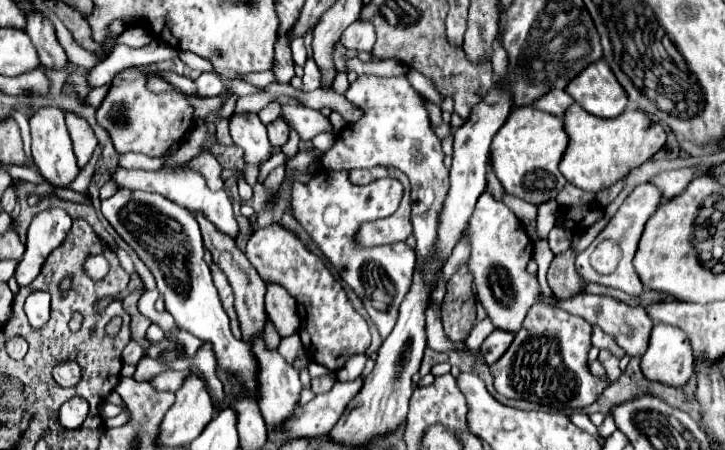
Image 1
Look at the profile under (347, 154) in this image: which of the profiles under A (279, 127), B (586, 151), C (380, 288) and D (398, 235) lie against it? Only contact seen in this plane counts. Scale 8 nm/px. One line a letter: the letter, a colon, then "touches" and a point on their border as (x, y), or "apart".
A: apart
B: apart
C: touches (333, 169)
D: touches (409, 191)

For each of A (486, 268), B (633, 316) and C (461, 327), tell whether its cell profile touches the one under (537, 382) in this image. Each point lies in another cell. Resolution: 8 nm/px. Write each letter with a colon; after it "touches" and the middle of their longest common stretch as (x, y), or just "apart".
A: touches (525, 315)
B: touches (572, 314)
C: apart

